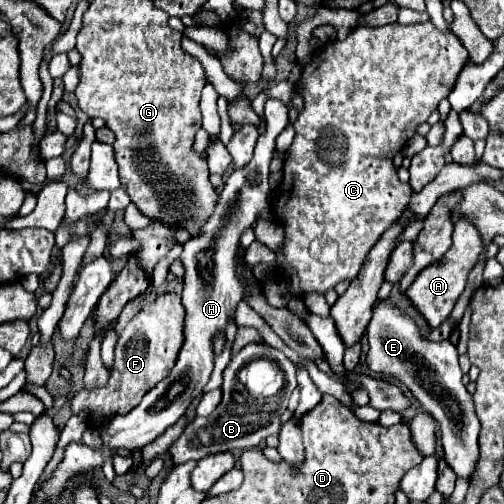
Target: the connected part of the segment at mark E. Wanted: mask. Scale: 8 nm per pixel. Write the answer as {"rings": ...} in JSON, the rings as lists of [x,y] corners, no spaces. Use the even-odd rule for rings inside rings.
{"rings":[[[387,300],[379,302],[373,310],[373,318],[367,328],[369,338],[369,368],[385,378],[397,378],[409,392],[421,402],[423,410],[433,414],[441,426],[441,446],[445,450],[445,462],[449,468],[471,478],[471,470],[477,460],[477,438],[481,424],[475,416],[473,398],[461,382],[461,368],[457,360],[457,348],[449,340],[429,342],[419,338],[419,330],[411,318],[391,306]]]}

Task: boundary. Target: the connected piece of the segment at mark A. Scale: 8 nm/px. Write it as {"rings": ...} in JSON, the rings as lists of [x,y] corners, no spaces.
{"rings":[[[465,220],[454,224],[452,240],[452,246],[445,252],[445,256],[443,256],[439,262],[435,262],[435,264],[431,264],[431,266],[427,266],[425,270],[421,270],[419,276],[415,278],[415,282],[413,282],[413,284],[409,286],[409,290],[405,292],[405,296],[407,296],[407,298],[411,300],[411,304],[421,312],[421,316],[427,320],[427,324],[429,324],[431,328],[441,326],[441,324],[449,318],[449,314],[451,314],[451,310],[453,310],[453,306],[455,306],[459,294],[461,294],[463,288],[465,288],[467,274],[471,272],[471,268],[475,266],[479,254],[483,252],[481,236],[479,236],[477,228],[471,226],[471,224],[465,222]]]}

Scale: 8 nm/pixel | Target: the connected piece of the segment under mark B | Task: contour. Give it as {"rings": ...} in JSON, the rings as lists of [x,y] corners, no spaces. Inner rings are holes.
{"rings":[[[247,344],[245,348],[241,348],[239,354],[235,354],[231,358],[229,366],[223,372],[223,386],[221,386],[223,388],[223,400],[221,400],[221,404],[207,418],[195,416],[195,420],[171,444],[169,456],[171,456],[173,464],[185,464],[187,460],[201,460],[203,456],[209,456],[211,452],[219,452],[219,450],[251,450],[251,448],[259,446],[259,442],[265,440],[267,436],[279,434],[281,414],[287,410],[287,402],[291,398],[291,392],[297,388],[297,380],[295,380],[293,362],[285,360],[285,358],[277,358],[277,356],[281,356],[281,354],[277,350],[265,346],[265,344]],[[259,356],[269,356],[269,358],[277,360],[279,368],[285,374],[285,384],[283,384],[283,388],[279,388],[279,392],[275,392],[275,398],[255,398],[237,380],[237,370],[243,368],[249,360],[259,358]]]}

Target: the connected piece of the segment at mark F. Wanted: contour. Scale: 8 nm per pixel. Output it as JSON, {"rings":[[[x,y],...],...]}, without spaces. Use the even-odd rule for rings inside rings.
{"rings":[[[175,292],[159,294],[151,306],[135,314],[119,334],[109,382],[103,388],[83,388],[75,392],[75,396],[71,398],[71,412],[87,412],[87,420],[99,428],[109,418],[133,410],[133,406],[137,406],[141,398],[149,390],[153,390],[153,386],[157,386],[157,382],[161,382],[161,378],[165,378],[165,374],[169,374],[169,370],[173,368],[183,342],[183,318],[185,308],[181,306],[181,296]]]}

